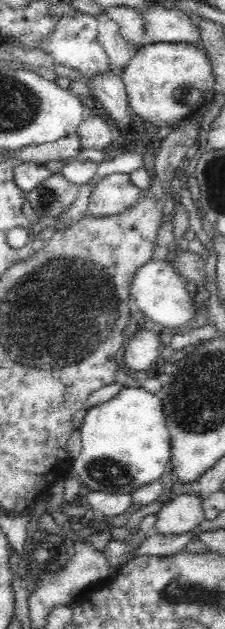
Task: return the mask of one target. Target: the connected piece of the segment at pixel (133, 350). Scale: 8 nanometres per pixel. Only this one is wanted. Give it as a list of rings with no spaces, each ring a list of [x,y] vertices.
[[[152,324],[144,325],[128,342],[125,349],[124,366],[127,372],[148,370],[161,361],[160,335],[157,327]]]

